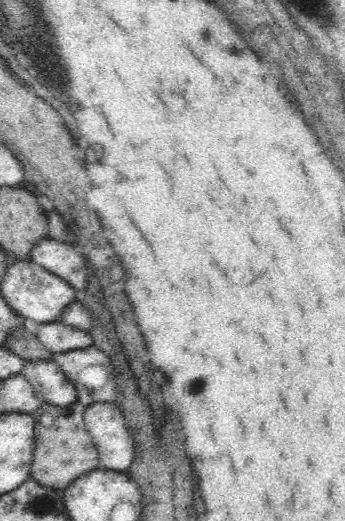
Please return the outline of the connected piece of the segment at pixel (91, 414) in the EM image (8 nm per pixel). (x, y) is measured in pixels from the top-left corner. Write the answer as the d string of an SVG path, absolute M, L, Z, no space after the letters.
M114 403L90 404L84 412L84 423L97 449L99 468L127 470L136 446L121 409Z

